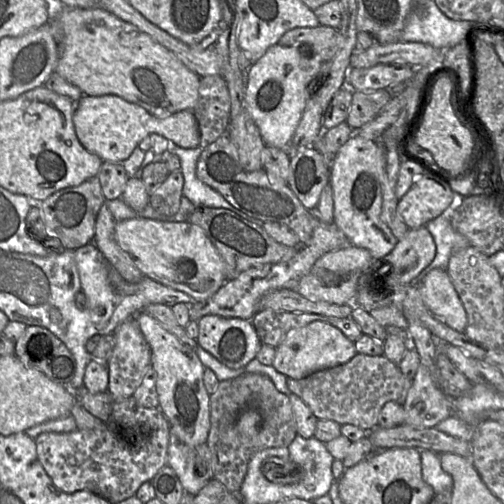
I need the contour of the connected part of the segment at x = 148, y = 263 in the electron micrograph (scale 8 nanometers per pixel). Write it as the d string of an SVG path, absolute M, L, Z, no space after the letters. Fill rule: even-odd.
M137 216L116 222L115 238L144 277L186 293L193 302L209 299L227 281L222 258L197 225L186 221L168 222Z

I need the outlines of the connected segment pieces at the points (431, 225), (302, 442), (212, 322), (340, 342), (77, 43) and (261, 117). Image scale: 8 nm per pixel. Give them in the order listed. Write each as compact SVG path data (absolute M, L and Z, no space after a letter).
M439 215L424 226L436 244L436 254L432 263L419 274L417 279L413 280L413 284L420 283L424 276L434 268L446 270L451 255L471 245L465 236L452 227L450 220L441 218Z
M297 434L287 448L289 459L303 468L303 478L295 485L302 483L309 488L310 500L328 494L335 480L332 474L334 457L328 452L325 443L314 436L303 438Z
M206 315L197 324L198 347L230 369L245 367L262 345L251 320Z
M312 321L292 329L276 347L272 366L287 378L302 379L317 371L348 362L357 354L355 341L349 340L339 329L324 321Z
M59 6L57 7L57 16L52 19L59 19L63 27L63 40L60 43L59 57L54 72L62 76L71 84L77 86L82 91L84 96L96 97L116 95L128 102L141 106L147 112L159 118L166 118L174 113L184 110L193 111L196 107L199 98L200 77L185 66L168 49L155 42L150 36L140 31L136 26L117 18L104 9L83 9L78 7Z
M276 44L271 46L259 60L253 62L245 72L247 74L245 85L246 110L250 113L267 147L288 149L302 118L306 103L310 98L309 85L314 80L317 80L317 84L320 82L322 65L320 61L306 59L298 51L298 46L281 47Z

